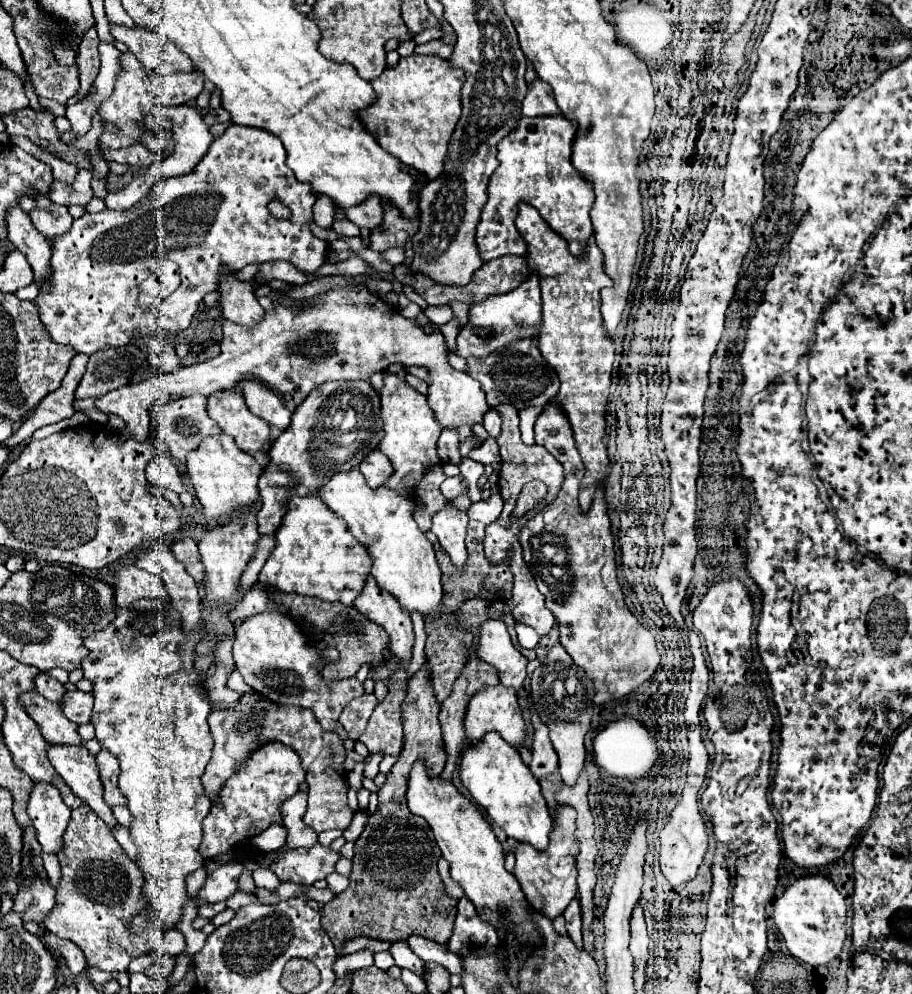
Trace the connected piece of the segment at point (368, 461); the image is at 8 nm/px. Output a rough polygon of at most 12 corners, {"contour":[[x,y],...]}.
{"contour":[[372,450],[358,464],[366,482],[376,488],[392,474],[388,458]]}

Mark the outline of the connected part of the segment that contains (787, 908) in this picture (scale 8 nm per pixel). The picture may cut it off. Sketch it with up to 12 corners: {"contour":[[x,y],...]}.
{"contour":[[826,876],[798,878],[774,904],[788,952],[840,956],[846,900]]}

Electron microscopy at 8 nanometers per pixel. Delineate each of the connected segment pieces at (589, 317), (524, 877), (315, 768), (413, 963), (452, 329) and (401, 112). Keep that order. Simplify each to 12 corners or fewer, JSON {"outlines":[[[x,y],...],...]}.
{"outlines":[[[530,204],[516,226],[538,270],[538,348],[586,466],[588,512],[610,464],[602,438],[614,362],[594,238],[576,260]],[[560,808],[542,852],[516,846],[514,876],[550,920],[576,898],[576,812]],[[252,690],[208,716],[212,804],[256,750],[302,758],[316,832],[348,828],[344,740]],[[404,940],[394,942],[390,954],[396,966],[424,978],[422,960]],[[456,316],[440,326],[446,348],[456,352],[456,336],[462,324]],[[400,58],[360,112],[380,146],[436,180],[464,74]]]}

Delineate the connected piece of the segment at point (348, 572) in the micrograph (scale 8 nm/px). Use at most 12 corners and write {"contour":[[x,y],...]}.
{"contour":[[292,496],[258,580],[354,606],[372,564],[318,496]]}

